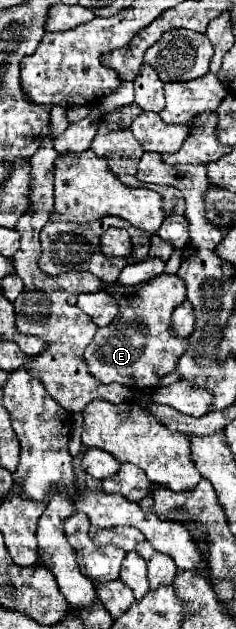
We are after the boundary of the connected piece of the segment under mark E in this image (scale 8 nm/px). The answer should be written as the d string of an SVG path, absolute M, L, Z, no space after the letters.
M160 273L138 285L112 283L108 293L118 301L118 315L108 325L96 331L94 341L86 347L90 373L100 383L122 383L136 391L156 387L162 375L174 371L178 355L186 349L178 337L170 333L172 311L186 301L186 287L178 275Z

